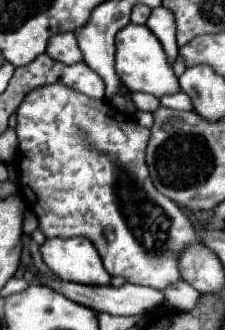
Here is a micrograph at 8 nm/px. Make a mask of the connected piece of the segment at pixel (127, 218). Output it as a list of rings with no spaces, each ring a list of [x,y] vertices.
[[[47,85],[47,87],[37,87],[33,89],[25,99],[23,103],[19,105],[17,109],[17,137],[19,137],[19,189],[21,189],[21,195],[27,203],[27,207],[39,217],[39,229],[45,233],[45,237],[87,237],[95,249],[99,251],[101,259],[103,259],[103,265],[107,269],[109,275],[119,275],[123,279],[127,279],[129,283],[133,285],[142,285],[147,287],[153,287],[155,289],[163,289],[167,287],[169,283],[181,279],[179,275],[179,269],[177,269],[177,259],[179,259],[179,253],[181,249],[187,245],[187,243],[201,243],[201,237],[195,229],[195,225],[191,223],[191,219],[187,219],[183,215],[183,211],[177,207],[177,203],[169,201],[165,195],[161,195],[155,185],[151,183],[151,177],[149,177],[149,169],[145,165],[145,149],[147,149],[147,141],[149,141],[149,135],[151,131],[143,125],[137,123],[135,117],[121,113],[117,111],[111,103],[107,101],[101,101],[101,99],[91,99],[75,89],[69,89],[65,85]]]

